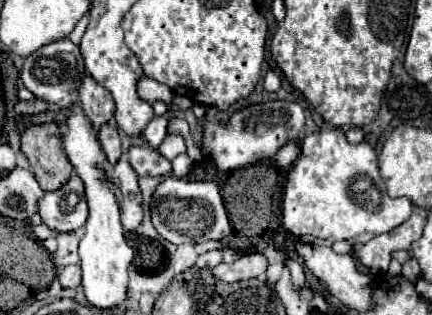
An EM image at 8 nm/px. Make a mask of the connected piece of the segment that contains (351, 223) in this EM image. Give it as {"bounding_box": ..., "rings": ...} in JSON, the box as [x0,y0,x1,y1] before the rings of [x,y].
{"bounding_box":[283,128,413,246],"rings":[[[327,128],[303,138],[283,196],[283,226],[301,242],[349,240],[355,246],[365,244],[403,224],[411,210],[413,204],[407,198],[387,196],[385,182],[379,176],[377,152],[371,144],[351,144],[341,128]]]}

